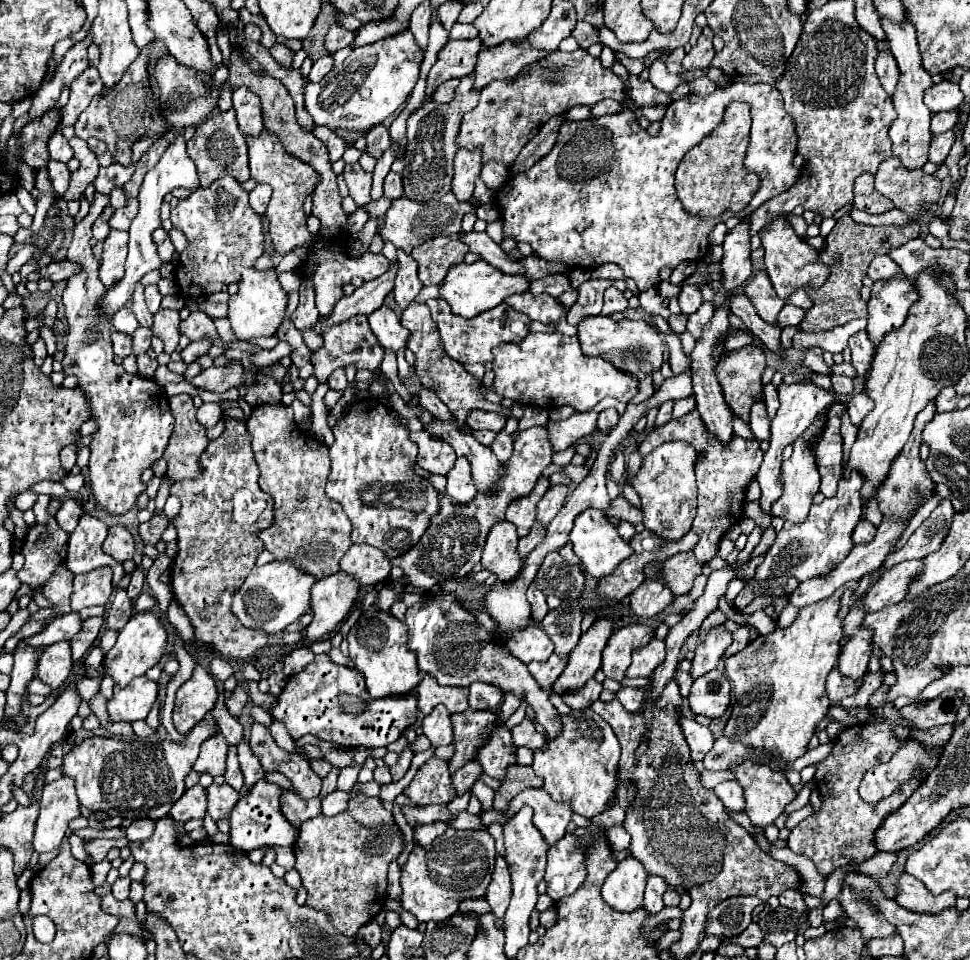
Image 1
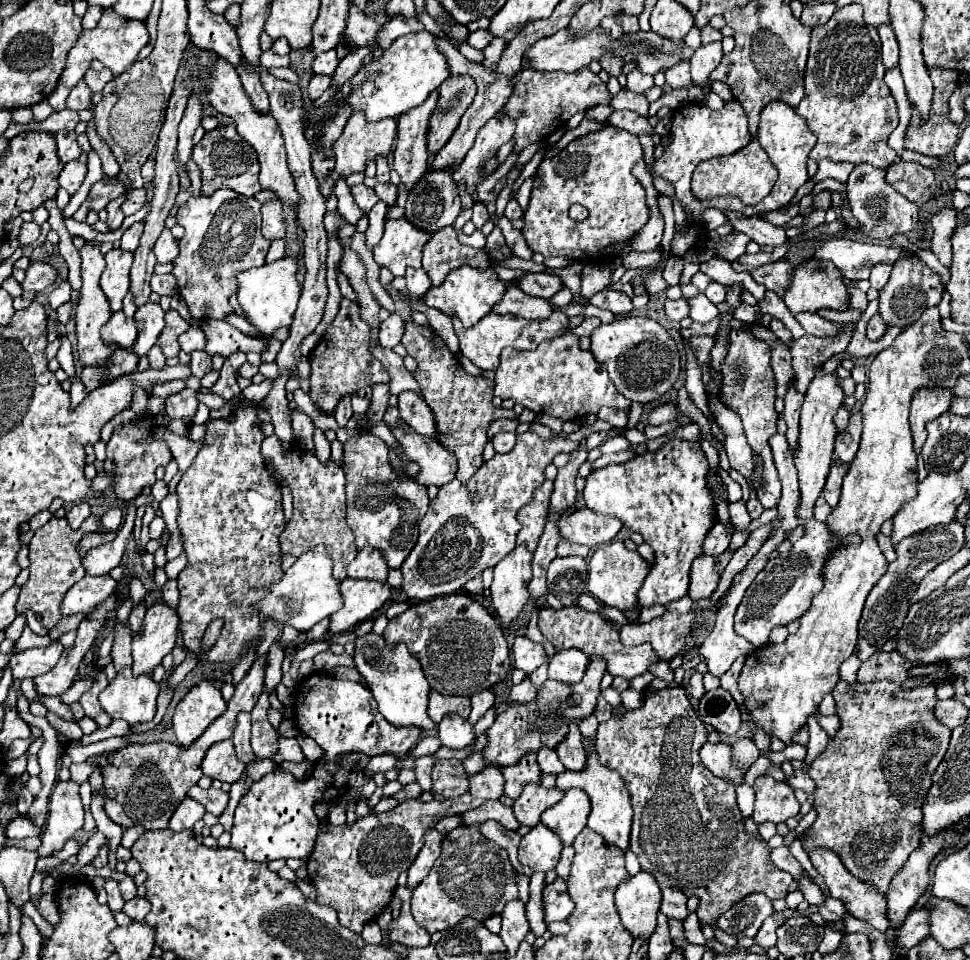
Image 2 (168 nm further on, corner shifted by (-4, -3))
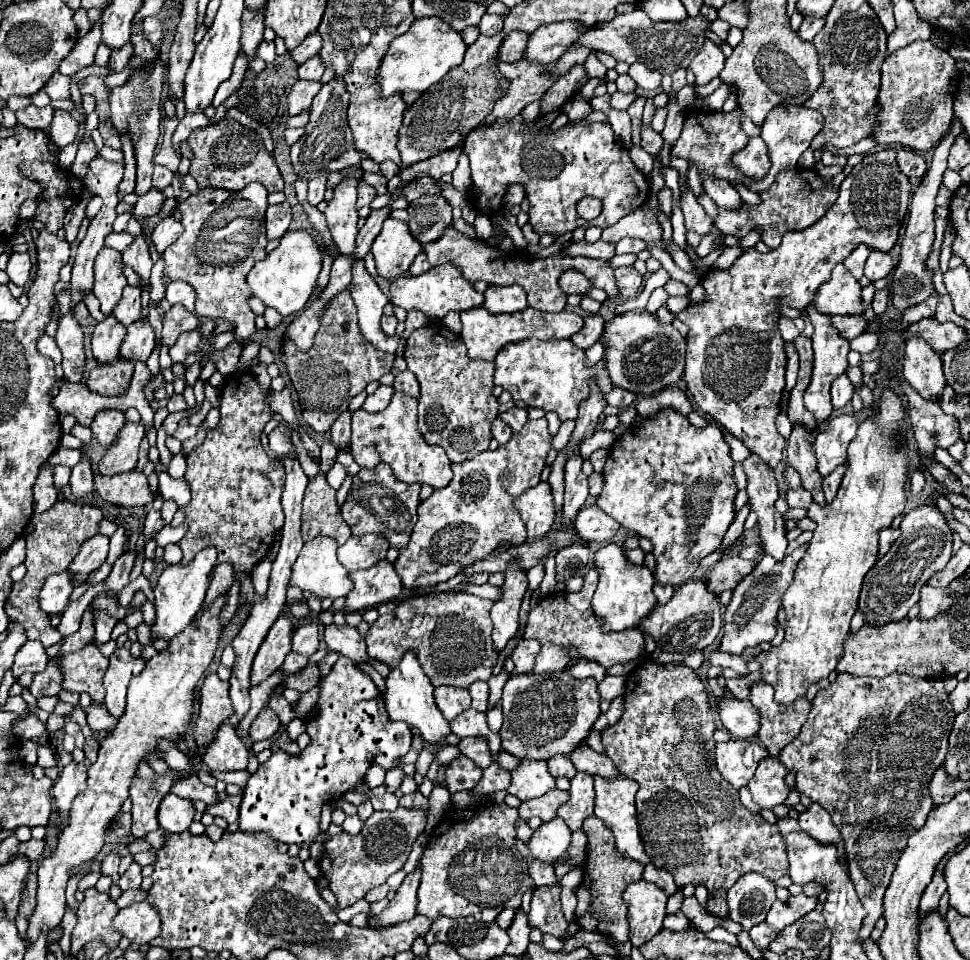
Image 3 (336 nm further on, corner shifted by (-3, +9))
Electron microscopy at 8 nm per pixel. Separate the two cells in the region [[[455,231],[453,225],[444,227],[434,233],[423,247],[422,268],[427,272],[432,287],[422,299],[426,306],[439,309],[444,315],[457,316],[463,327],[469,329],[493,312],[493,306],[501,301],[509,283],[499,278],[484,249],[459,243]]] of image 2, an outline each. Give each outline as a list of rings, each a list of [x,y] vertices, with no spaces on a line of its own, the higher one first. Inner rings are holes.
[[[453,225],[444,227],[434,233],[423,247],[422,268],[427,272],[432,286],[439,286],[452,269],[462,265],[478,269],[491,266],[491,259],[484,249],[459,243],[455,231]]]
[[[462,265],[452,269],[449,275],[439,286],[432,286],[426,291],[422,299],[428,307],[439,309],[444,315],[457,316],[466,329],[480,322],[485,315],[493,312],[493,306],[501,301],[507,291],[509,283],[503,282],[492,266],[487,269],[478,269],[469,265]]]

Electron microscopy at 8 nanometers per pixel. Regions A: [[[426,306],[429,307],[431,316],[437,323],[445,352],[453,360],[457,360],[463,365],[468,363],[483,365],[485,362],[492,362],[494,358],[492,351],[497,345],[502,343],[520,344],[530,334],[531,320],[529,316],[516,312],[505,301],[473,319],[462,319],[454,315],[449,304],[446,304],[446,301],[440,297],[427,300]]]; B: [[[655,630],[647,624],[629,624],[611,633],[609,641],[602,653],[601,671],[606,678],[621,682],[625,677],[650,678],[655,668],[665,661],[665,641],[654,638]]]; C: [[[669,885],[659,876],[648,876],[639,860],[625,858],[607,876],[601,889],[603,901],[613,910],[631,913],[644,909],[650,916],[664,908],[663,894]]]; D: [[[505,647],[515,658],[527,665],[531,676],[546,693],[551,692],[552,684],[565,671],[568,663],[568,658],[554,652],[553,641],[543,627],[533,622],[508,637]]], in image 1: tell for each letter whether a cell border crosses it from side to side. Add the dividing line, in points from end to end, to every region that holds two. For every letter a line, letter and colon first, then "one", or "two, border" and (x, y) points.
A: one
B: two, border (653, 637), (648, 643), (637, 647), (631, 653), (631, 660), (626, 668), (626, 676)
C: two, border (648, 876), (643, 893), (642, 908)
D: two, border (553, 650), (544, 661), (533, 660), (527, 665)

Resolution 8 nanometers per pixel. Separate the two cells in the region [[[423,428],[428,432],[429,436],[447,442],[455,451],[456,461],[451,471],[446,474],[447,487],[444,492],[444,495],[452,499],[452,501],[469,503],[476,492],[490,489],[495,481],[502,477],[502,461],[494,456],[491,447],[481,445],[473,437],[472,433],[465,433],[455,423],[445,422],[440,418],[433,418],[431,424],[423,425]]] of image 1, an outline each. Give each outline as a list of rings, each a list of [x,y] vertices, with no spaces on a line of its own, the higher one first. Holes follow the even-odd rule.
[[[433,418],[431,424],[423,425],[423,428],[434,439],[447,442],[455,451],[456,457],[470,461],[477,491],[490,489],[502,477],[502,461],[494,456],[491,447],[481,445],[472,433],[465,433],[455,423],[445,422],[440,418]]]
[[[456,457],[451,471],[446,474],[444,495],[458,503],[469,503],[475,496],[477,487],[473,481],[470,461],[464,457]]]

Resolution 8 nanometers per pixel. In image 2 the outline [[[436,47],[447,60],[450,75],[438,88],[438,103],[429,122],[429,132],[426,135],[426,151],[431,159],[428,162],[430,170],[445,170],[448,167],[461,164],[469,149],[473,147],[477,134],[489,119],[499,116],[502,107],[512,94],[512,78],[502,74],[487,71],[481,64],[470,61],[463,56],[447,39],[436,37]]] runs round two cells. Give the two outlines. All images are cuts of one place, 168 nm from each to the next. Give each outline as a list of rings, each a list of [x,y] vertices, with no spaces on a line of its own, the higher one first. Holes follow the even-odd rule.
[[[436,37],[436,47],[444,55],[445,60],[447,60],[450,74],[470,75],[477,87],[475,98],[470,103],[468,111],[465,111],[464,115],[461,116],[459,126],[449,138],[449,142],[445,143],[445,146],[442,147],[439,153],[429,159],[428,168],[430,170],[445,170],[448,167],[461,164],[469,149],[473,147],[479,130],[487,124],[489,119],[500,115],[502,107],[505,106],[512,94],[512,78],[502,74],[495,74],[493,70],[487,71],[481,64],[470,61],[443,37]]]
[[[450,74],[438,88],[438,103],[429,122],[426,151],[430,157],[441,151],[459,126],[461,116],[475,98],[475,81],[467,74]]]

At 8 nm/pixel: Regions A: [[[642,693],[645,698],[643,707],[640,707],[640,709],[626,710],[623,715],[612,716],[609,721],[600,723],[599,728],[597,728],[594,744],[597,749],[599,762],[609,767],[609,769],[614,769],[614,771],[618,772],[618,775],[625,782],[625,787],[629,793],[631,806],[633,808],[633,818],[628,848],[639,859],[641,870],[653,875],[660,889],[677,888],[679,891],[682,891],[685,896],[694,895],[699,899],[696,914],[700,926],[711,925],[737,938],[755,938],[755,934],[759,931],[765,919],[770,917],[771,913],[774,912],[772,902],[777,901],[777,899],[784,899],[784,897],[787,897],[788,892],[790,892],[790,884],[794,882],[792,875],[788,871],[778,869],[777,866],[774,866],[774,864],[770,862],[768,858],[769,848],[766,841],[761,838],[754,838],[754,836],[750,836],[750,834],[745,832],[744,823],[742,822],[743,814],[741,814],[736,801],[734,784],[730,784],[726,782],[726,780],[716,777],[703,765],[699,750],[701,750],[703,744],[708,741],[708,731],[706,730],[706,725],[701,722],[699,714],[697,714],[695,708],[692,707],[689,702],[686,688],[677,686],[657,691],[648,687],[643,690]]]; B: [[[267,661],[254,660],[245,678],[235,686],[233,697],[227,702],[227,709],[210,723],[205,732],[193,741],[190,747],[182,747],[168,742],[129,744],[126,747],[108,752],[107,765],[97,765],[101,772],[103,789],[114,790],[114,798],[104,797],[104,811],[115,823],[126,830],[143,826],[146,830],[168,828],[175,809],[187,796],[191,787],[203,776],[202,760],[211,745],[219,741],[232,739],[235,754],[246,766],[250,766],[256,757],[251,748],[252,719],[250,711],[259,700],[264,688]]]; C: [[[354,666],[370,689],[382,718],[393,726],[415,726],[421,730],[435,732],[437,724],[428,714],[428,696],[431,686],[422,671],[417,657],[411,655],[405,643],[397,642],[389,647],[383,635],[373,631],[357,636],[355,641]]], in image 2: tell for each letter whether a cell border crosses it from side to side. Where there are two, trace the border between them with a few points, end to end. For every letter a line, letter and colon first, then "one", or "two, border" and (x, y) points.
A: two, border (772, 901), (760, 892), (747, 894), (728, 908), (714, 922), (714, 926)
B: two, border (249, 713), (242, 711), (236, 717), (230, 738)
C: one

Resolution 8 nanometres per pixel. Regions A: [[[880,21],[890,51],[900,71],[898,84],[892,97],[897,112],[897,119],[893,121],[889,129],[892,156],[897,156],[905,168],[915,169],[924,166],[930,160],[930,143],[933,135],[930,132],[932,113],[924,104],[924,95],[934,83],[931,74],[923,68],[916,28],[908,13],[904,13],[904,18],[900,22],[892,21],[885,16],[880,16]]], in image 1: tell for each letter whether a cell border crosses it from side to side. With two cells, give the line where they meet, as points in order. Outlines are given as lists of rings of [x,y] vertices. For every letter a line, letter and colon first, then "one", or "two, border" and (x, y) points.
A: one

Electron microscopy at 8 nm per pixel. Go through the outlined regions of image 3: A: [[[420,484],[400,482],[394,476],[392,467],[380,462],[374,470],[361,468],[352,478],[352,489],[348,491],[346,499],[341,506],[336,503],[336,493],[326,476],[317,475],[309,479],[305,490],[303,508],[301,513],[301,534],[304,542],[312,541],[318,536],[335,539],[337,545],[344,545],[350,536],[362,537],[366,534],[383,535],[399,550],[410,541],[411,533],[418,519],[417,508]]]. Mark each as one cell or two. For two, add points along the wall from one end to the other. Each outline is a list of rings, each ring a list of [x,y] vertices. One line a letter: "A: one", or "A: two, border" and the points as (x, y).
A: two, border (341, 509), (341, 517), (349, 526), (351, 535)

